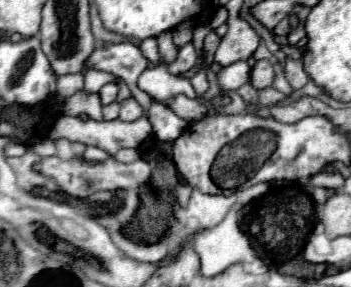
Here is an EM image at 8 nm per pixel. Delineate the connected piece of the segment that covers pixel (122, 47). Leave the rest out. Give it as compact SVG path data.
M121 42L121 44L109 44L105 48L97 48L87 60L87 66L123 78L141 107L145 111L149 109L152 98L137 85L139 74L147 68L147 58L141 54L139 46L131 42Z

